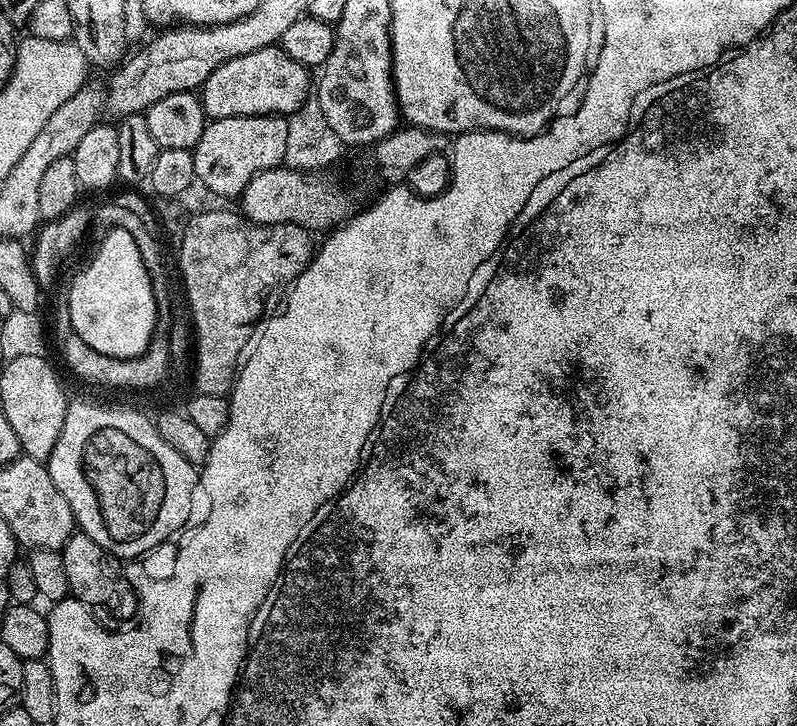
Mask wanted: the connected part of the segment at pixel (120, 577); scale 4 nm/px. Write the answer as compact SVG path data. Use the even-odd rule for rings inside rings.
M79 530L73 532L71 538L64 543L62 555L66 562L66 578L70 581L68 590L75 599L93 609L105 608L120 620L137 615L136 591L130 586L125 565L117 557L111 556L102 546L98 546L94 538Z

